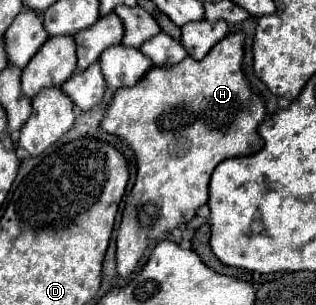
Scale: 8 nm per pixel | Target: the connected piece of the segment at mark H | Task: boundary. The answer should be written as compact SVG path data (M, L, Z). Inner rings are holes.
M230 34L222 38L202 60L186 56L174 66L154 66L148 74L130 88L122 88L114 94L106 106L100 128L118 136L134 152L136 182L126 196L122 222L116 236L116 272L120 278L128 278L152 240L162 240L172 228L188 224L200 206L208 202L208 182L212 170L228 158L250 156L262 148L262 138L256 128L262 122L266 108L264 100L256 96L242 72L244 58L244 34Z

